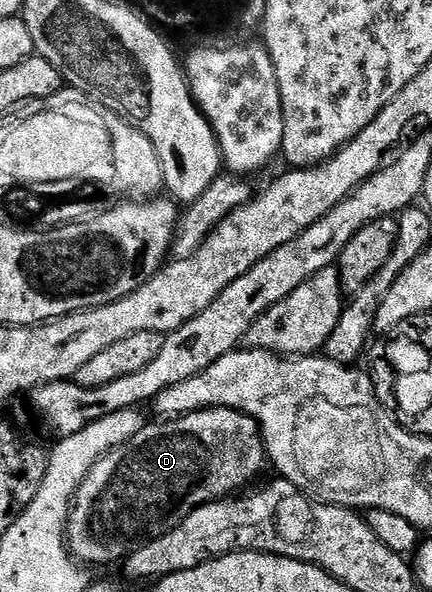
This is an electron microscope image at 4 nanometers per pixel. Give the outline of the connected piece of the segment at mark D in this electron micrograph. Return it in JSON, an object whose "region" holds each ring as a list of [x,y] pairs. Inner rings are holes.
{"region":[[[202,409],[200,413],[190,413],[184,417],[167,419],[162,423],[155,424],[159,425],[151,425],[151,423],[144,424],[141,432],[133,435],[133,439],[129,439],[124,445],[118,445],[115,449],[108,451],[106,455],[91,468],[89,475],[85,475],[81,487],[75,492],[75,500],[71,503],[71,513],[67,517],[67,547],[71,556],[84,566],[111,565],[114,561],[116,561],[116,563],[126,561],[127,556],[133,551],[137,551],[145,543],[149,543],[155,537],[165,535],[170,529],[177,527],[177,523],[181,523],[181,519],[185,519],[185,515],[189,515],[197,507],[201,507],[210,501],[221,501],[230,498],[236,491],[247,487],[242,487],[242,485],[249,484],[250,481],[262,471],[263,461],[265,465],[263,436],[259,433],[259,425],[256,424],[252,417],[245,415],[239,409]]]}

